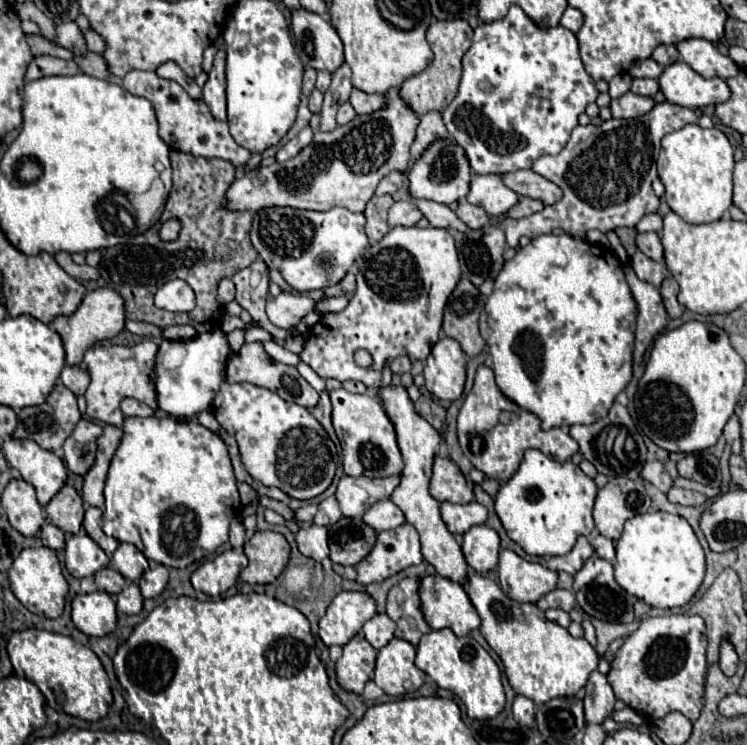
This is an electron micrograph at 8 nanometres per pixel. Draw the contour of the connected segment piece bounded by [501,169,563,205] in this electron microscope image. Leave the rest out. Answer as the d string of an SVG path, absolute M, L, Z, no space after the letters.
M521 169L521 171L515 171L515 173L505 173L501 177L503 177L503 183L509 189L513 189L515 193L519 193L521 197L539 199L545 205L553 205L563 195L561 189L555 183L547 181L545 177L537 175L531 169Z

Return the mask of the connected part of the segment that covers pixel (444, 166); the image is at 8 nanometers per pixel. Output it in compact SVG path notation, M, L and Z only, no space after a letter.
M451 139L435 141L413 165L409 173L409 193L415 199L431 199L443 205L451 205L453 201L459 201L469 193L469 181L471 181L471 167L463 149Z

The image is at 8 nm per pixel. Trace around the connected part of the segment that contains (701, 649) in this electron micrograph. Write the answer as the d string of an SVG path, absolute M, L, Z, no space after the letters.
M663 615L643 619L639 629L619 647L611 663L607 679L615 697L649 719L659 719L671 711L679 711L695 721L703 707L707 671L707 639L703 631L705 623L699 615Z

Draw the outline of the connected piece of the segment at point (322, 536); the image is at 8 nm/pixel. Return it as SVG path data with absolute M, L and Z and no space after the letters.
M319 525L311 527L301 527L295 535L297 547L305 557L311 557L315 561L323 561L329 555L329 545L327 545L327 529Z

